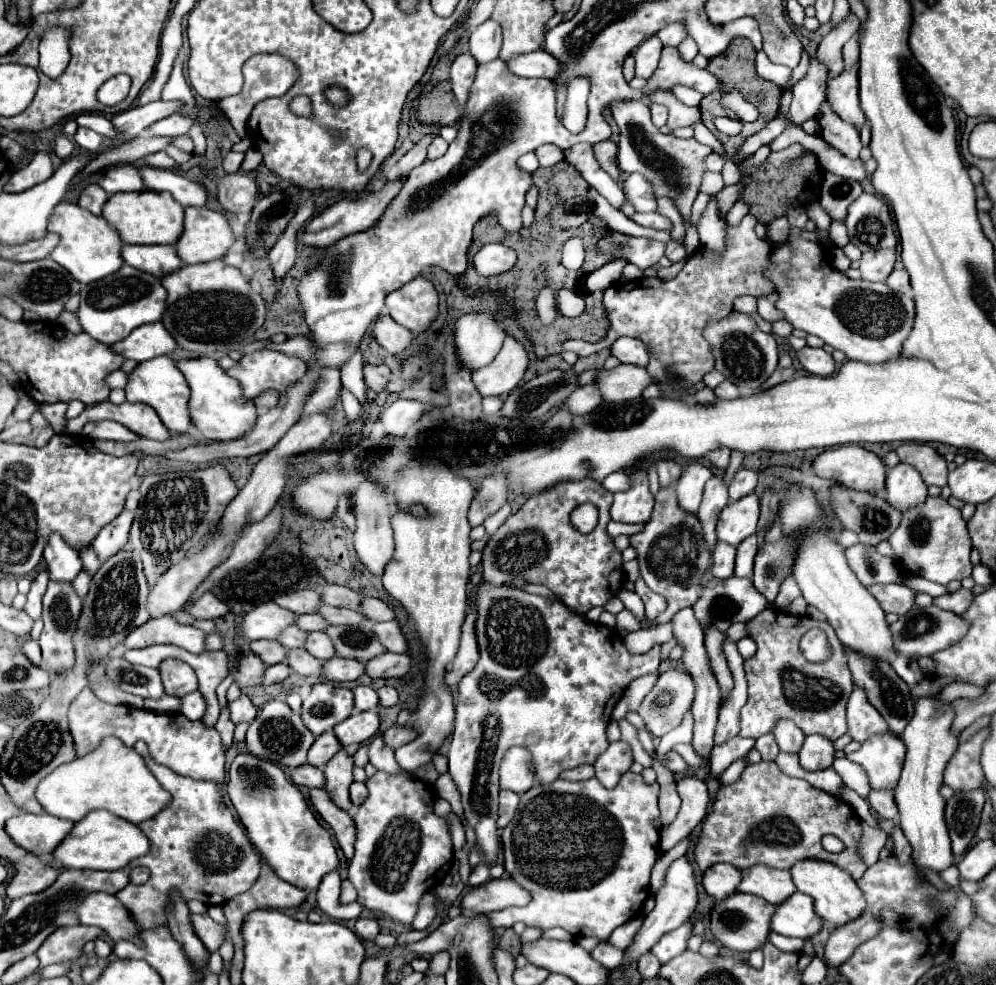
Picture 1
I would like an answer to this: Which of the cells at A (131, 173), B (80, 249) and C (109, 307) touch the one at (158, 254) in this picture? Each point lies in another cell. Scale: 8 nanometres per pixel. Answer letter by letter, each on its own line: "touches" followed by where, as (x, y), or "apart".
A: apart
B: touches (121, 254)
C: touches (142, 271)

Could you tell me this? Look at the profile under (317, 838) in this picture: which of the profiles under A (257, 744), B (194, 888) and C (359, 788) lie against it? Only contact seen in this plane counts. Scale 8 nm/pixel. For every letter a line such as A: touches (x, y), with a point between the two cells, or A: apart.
A: touches (266, 759)
B: touches (246, 833)
C: apart

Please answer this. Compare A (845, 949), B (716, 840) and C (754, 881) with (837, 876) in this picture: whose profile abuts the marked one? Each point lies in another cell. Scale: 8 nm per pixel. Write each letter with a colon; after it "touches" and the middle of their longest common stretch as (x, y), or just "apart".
A: touches (847, 922)
B: touches (829, 861)
C: touches (792, 880)

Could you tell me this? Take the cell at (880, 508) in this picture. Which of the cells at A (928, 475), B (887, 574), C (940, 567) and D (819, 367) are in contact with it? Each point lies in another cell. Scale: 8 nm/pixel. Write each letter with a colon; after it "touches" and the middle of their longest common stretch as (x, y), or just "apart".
A: apart
B: touches (865, 544)
C: touches (896, 527)
D: apart

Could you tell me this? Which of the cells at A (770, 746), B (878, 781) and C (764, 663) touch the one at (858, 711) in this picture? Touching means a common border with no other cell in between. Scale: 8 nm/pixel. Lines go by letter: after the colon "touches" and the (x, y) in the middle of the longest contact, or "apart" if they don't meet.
A: apart
B: touches (874, 734)
C: touches (846, 709)

